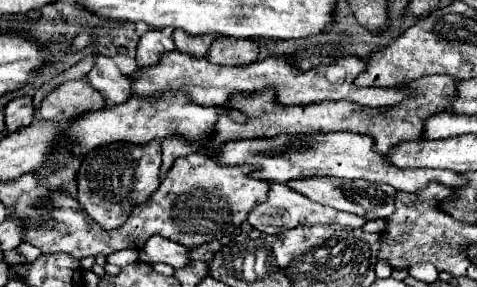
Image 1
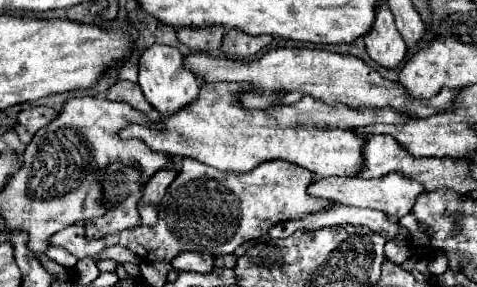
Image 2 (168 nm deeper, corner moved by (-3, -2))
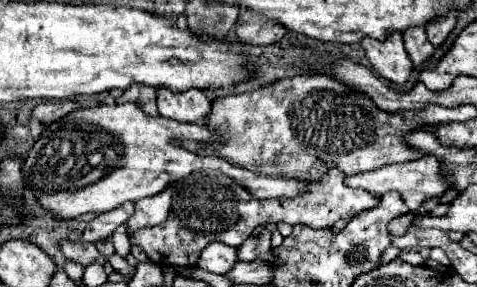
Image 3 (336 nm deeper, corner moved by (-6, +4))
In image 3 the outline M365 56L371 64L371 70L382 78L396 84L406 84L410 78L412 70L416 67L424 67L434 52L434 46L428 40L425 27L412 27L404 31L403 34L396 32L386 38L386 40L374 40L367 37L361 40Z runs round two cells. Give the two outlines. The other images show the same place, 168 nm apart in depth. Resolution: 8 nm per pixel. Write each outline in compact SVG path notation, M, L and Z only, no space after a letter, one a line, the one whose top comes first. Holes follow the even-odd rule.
M425 27L408 28L403 33L403 42L408 57L416 67L424 67L435 50L428 40Z
M396 32L383 41L367 37L361 40L361 46L376 75L398 85L408 82L415 66L406 53L403 34Z

